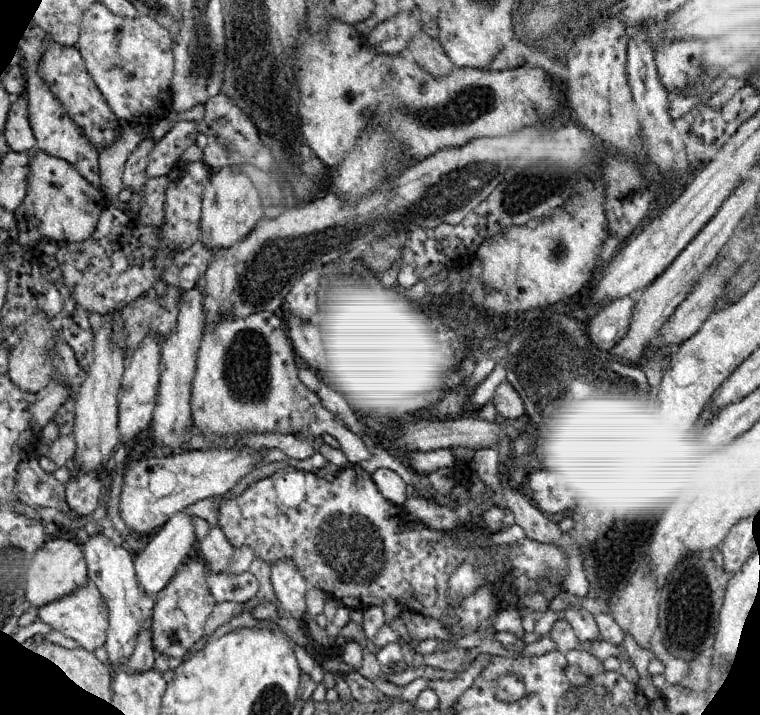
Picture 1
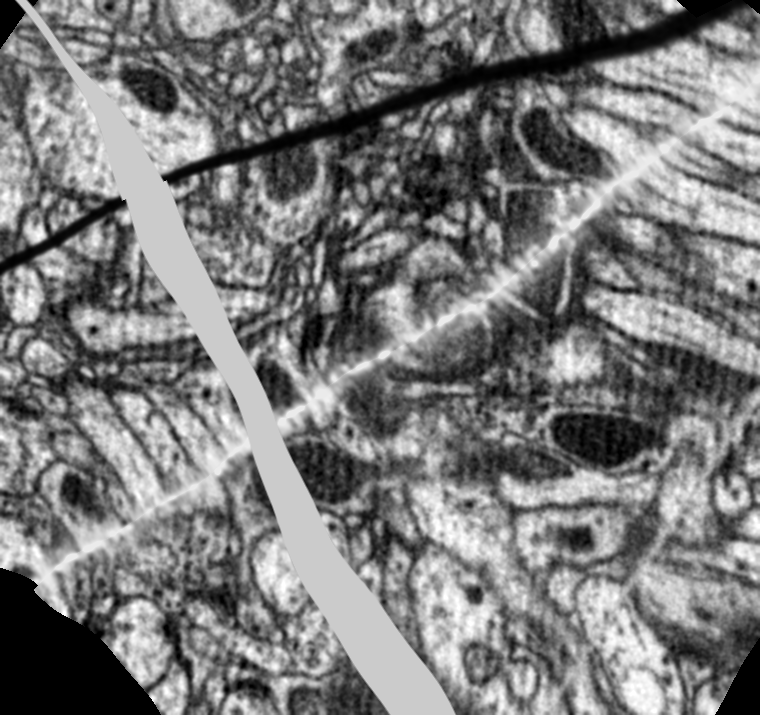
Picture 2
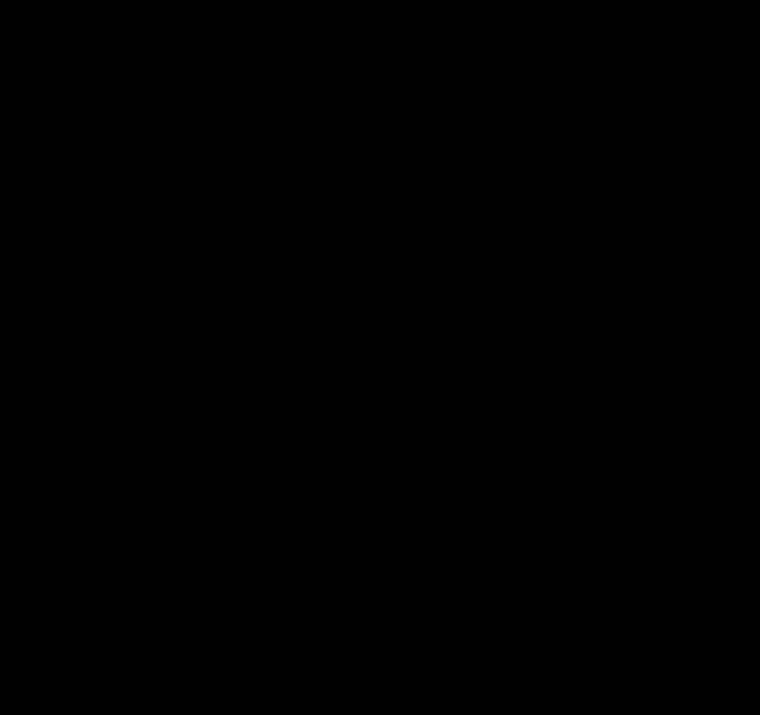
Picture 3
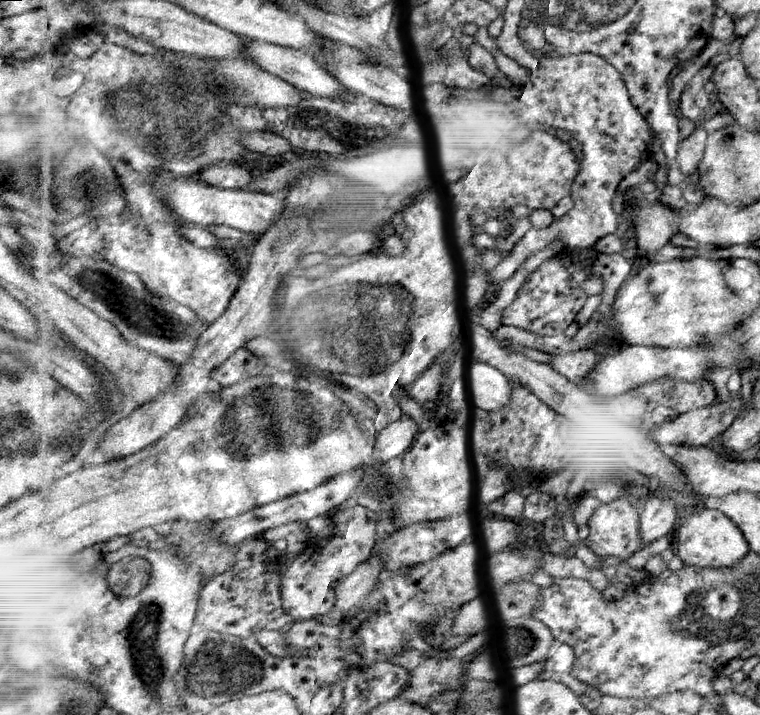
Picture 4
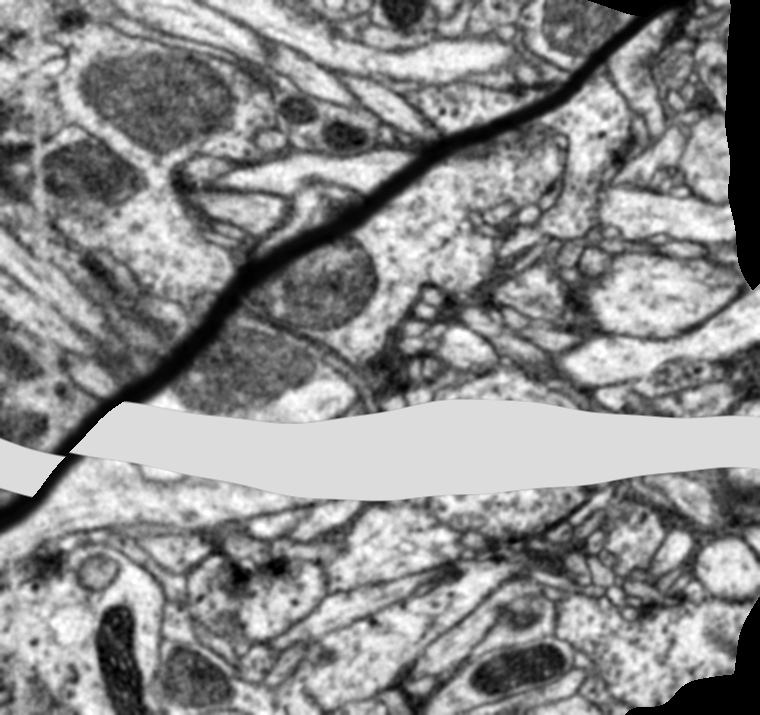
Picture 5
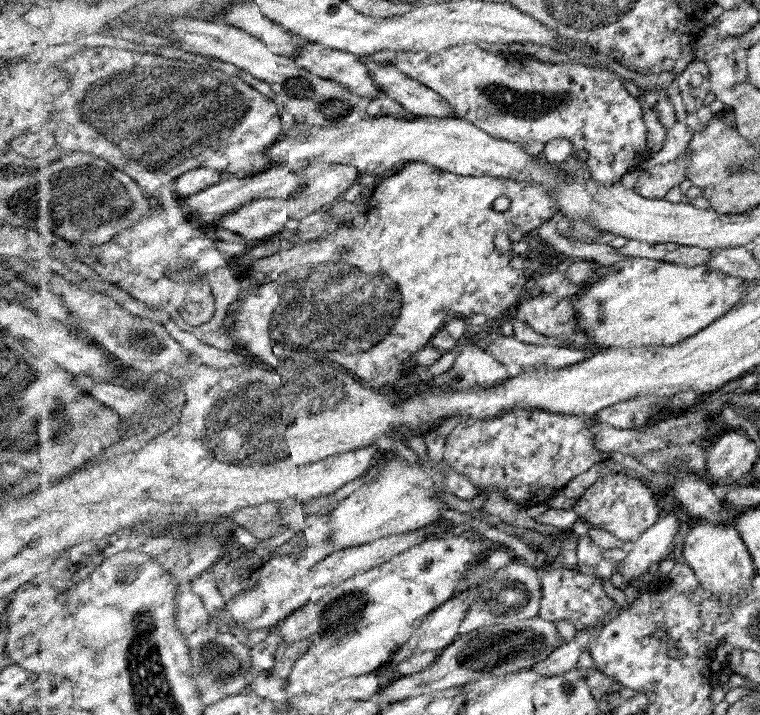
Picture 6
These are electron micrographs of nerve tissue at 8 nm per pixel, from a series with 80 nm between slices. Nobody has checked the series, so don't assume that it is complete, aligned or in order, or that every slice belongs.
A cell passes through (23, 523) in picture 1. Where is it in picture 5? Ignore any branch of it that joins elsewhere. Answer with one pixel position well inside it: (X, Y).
(655, 664)

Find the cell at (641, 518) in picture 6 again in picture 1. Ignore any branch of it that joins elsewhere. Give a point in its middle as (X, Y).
(81, 492)

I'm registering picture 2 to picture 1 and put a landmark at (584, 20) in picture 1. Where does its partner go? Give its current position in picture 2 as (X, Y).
(706, 573)

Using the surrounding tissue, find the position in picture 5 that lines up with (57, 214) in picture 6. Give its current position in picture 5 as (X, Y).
(54, 192)

